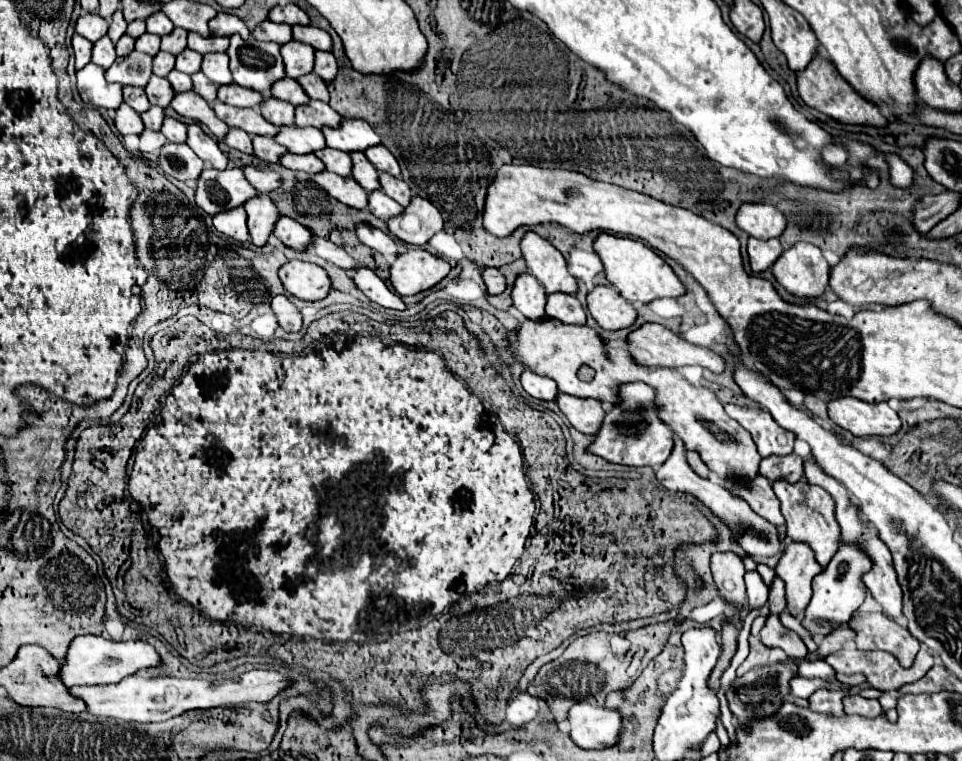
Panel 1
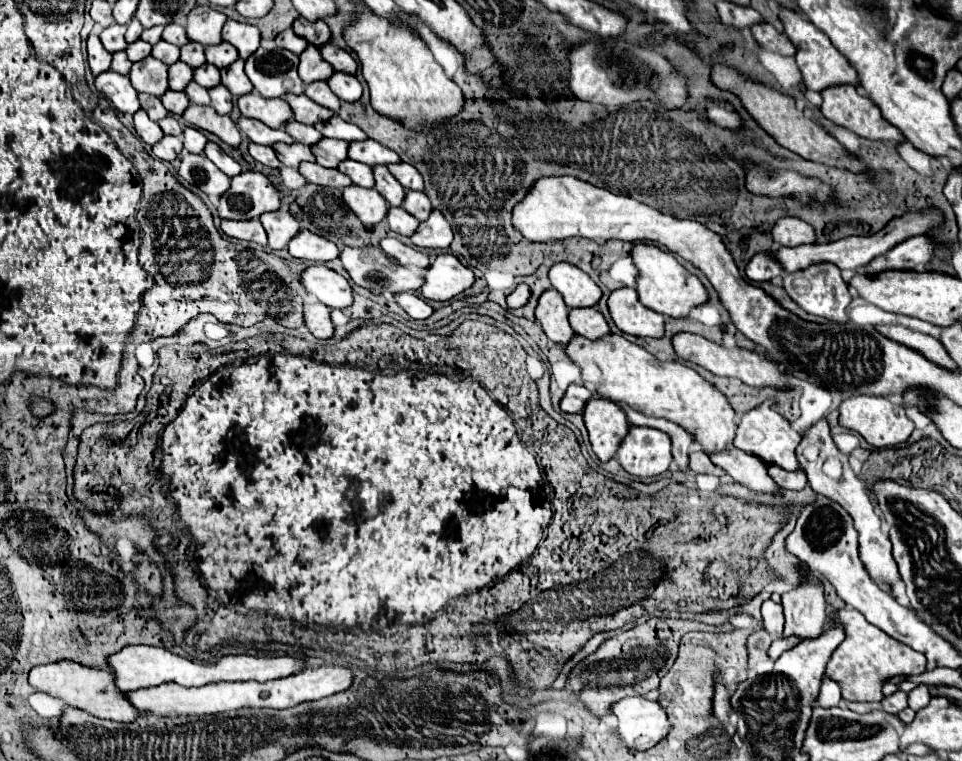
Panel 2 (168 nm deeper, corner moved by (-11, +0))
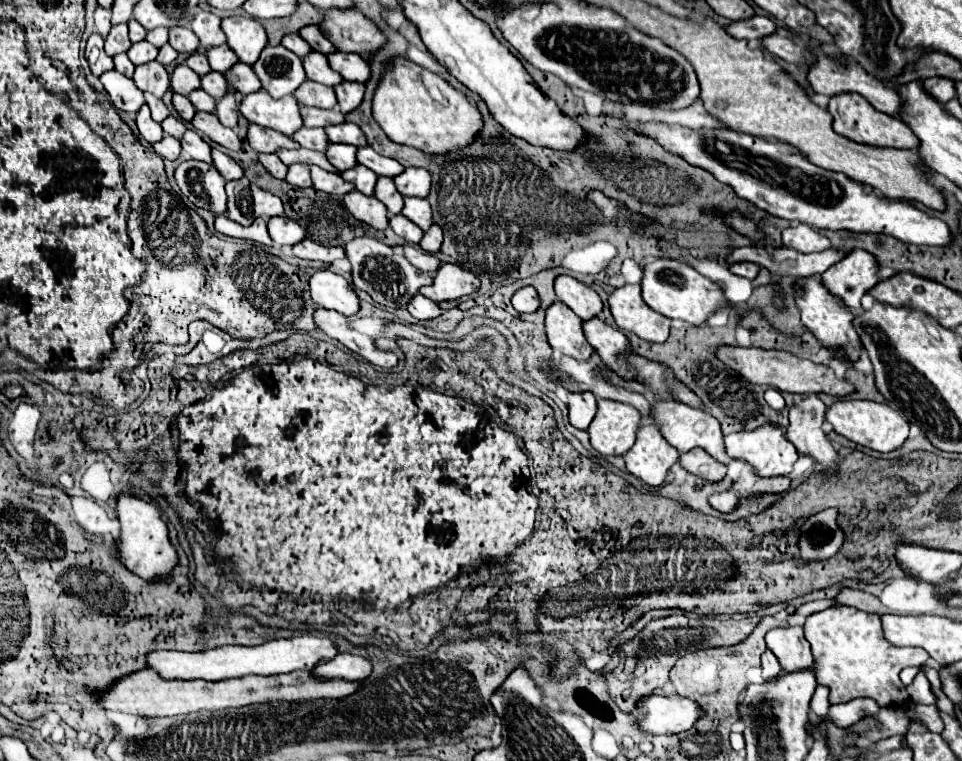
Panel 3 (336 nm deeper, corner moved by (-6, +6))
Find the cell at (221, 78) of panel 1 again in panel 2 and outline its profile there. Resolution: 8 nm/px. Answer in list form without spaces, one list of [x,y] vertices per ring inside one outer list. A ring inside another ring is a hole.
[[[241,58],[235,60],[233,66],[227,66],[225,70],[221,70],[221,84],[227,86],[227,90],[233,96],[243,96],[243,94],[249,94],[253,90],[249,78],[243,72],[243,60]]]

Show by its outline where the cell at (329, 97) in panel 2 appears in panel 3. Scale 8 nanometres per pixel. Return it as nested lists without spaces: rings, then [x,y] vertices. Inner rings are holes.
[[[306,80],[296,92],[294,98],[302,106],[312,106],[312,108],[336,108],[336,94],[334,88],[314,84],[312,80]]]

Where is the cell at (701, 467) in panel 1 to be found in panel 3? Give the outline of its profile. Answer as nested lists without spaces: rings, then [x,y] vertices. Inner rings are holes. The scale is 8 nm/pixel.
[[[692,448],[686,454],[680,454],[680,466],[694,476],[704,478],[706,482],[720,482],[726,476],[726,466],[714,460],[706,450]]]

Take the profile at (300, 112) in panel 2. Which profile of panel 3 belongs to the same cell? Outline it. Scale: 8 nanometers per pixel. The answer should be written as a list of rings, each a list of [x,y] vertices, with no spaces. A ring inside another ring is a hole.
[[[300,106],[300,114],[304,118],[304,126],[308,126],[308,128],[326,128],[326,126],[332,126],[332,124],[342,124],[346,120],[344,114],[338,108],[320,110],[320,108]]]

